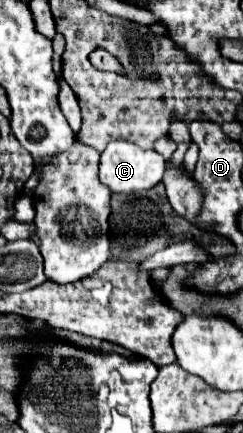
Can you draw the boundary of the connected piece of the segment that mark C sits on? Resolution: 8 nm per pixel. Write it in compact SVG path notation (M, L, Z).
M111 141L101 153L99 179L111 193L141 193L161 183L165 173L165 159L155 149L141 149L127 141Z

